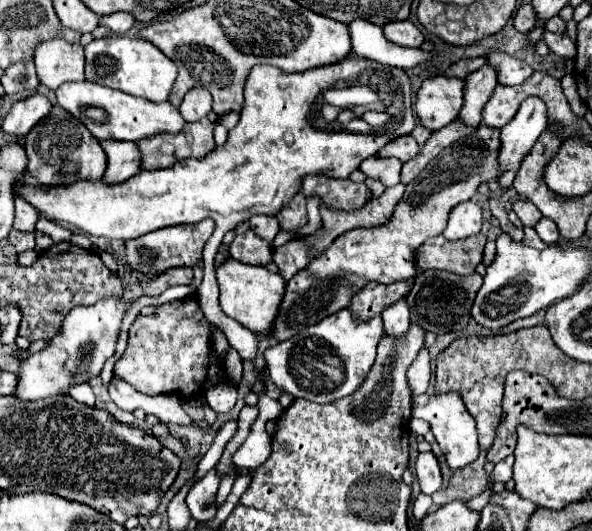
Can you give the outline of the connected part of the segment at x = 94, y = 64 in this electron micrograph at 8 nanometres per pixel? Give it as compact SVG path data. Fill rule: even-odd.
M111 36L93 40L85 46L85 60L85 78L89 82L97 82L101 86L109 86L151 102L165 102L177 78L177 66L173 64L173 60L169 60L157 46L141 38Z

